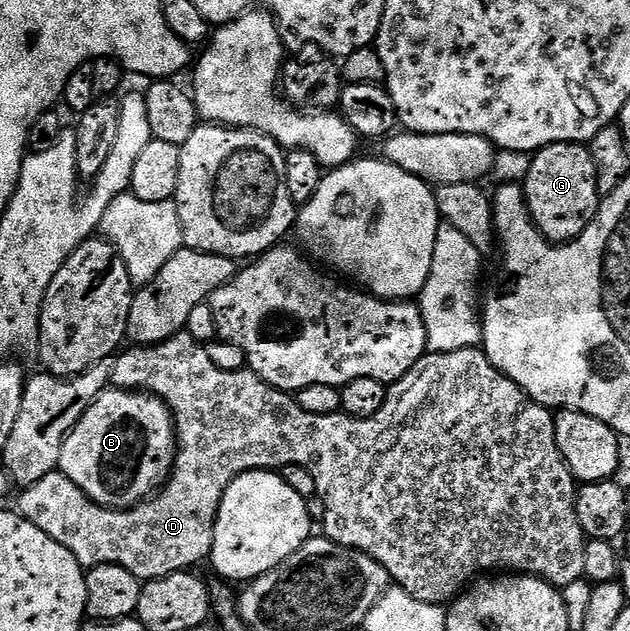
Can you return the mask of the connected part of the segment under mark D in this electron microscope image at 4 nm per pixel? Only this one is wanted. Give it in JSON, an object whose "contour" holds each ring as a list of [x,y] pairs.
{"contour":[[[180,331],[175,336],[167,337],[155,343],[141,344],[136,348],[140,349],[125,348],[111,362],[112,376],[110,381],[118,389],[150,393],[152,396],[160,398],[172,410],[172,419],[176,427],[176,455],[172,463],[172,472],[163,488],[149,497],[148,500],[133,505],[131,509],[104,508],[87,497],[66,474],[59,471],[38,479],[38,483],[27,486],[21,492],[24,494],[21,495],[20,506],[18,506],[20,516],[30,523],[34,523],[34,527],[42,527],[42,531],[46,531],[46,535],[50,535],[50,539],[62,543],[62,547],[70,550],[80,565],[85,567],[94,565],[126,567],[126,571],[130,571],[130,575],[134,575],[141,583],[157,581],[160,577],[169,577],[175,573],[195,570],[197,568],[195,565],[199,561],[207,562],[211,558],[212,544],[214,543],[214,523],[226,487],[230,487],[230,483],[234,479],[238,479],[238,475],[249,473],[255,469],[283,471],[287,465],[297,465],[310,471],[310,475],[314,475],[316,496],[320,497],[325,504],[325,519],[322,524],[323,536],[347,549],[357,549],[358,552],[365,553],[378,563],[382,563],[382,567],[386,567],[389,578],[399,588],[405,589],[410,596],[422,603],[441,607],[447,606],[455,601],[477,578],[481,575],[491,574],[493,571],[507,571],[512,575],[540,577],[546,583],[557,587],[572,585],[576,580],[581,580],[584,577],[586,538],[576,514],[578,482],[572,476],[568,464],[564,462],[558,451],[556,418],[553,410],[531,400],[509,377],[504,373],[499,373],[490,363],[488,356],[484,354],[483,348],[463,349],[449,353],[425,353],[421,361],[405,375],[403,381],[397,381],[388,389],[388,397],[384,400],[382,411],[373,417],[349,417],[343,411],[330,415],[310,415],[306,411],[302,411],[302,407],[296,402],[295,396],[266,384],[254,372],[231,373],[230,371],[219,370],[210,361],[205,346],[187,331]]]}

